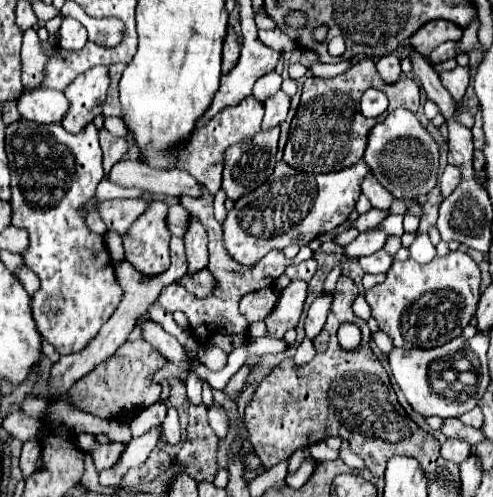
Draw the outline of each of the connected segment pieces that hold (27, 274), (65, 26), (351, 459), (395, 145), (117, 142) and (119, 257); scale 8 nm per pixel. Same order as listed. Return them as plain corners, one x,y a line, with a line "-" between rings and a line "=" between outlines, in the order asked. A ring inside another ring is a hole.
25,266
15,270
14,276
20,281
30,297
40,288
38,276
=
63,18
61,30
59,30
59,46
67,50
79,50
87,42
87,30
81,22
73,18
=
341,448
341,452
339,452
339,458
349,466
349,468
365,468
365,464
363,464
363,460
357,456
357,454
353,454
349,448
=
397,108
389,112
381,124
375,124
375,128
371,128
371,136
367,138
367,148
363,158
369,164
373,176
395,198
417,198
433,190
437,182
439,146
429,136
429,132
419,124
415,114
405,108
=
101,128
101,130
99,130
99,138
101,138
103,164
105,164
103,170
105,170
105,174
107,174
107,172
113,168
113,164
117,164
117,162
123,158
123,154
125,154
127,148
129,148
129,144
127,144
125,138
111,134
107,128
=
106,232
106,247
111,256
113,264
117,264
125,259
122,238
115,232

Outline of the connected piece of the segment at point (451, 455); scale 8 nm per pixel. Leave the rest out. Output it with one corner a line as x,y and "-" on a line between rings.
447,438
447,442
441,446
441,456
455,464
461,464
463,460
467,460
469,454
471,454
471,446
465,440

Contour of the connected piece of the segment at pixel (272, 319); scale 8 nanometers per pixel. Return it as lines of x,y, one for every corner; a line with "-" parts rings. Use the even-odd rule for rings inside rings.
295,280
291,282
279,296
275,308
271,310
271,314
265,318
267,324
267,336
269,338
283,338
283,334
289,328
295,328
299,322
299,316
303,312
303,304
305,304
305,296
307,296
307,282

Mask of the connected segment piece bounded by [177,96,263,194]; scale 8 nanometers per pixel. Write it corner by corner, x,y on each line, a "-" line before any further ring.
247,96
247,100
241,100
239,104
225,108
207,124
203,124
199,130
195,130
185,154
179,160
179,168
187,170
191,176
199,178
211,194
217,194
221,190
221,176
223,176
223,152
231,146
237,144
239,140
251,138
261,130
261,118
263,118
263,104
259,104
253,96

